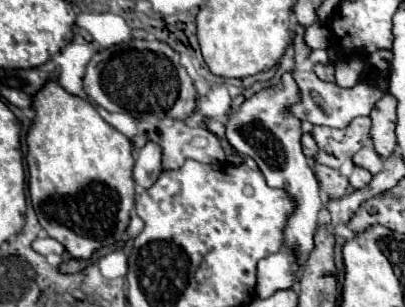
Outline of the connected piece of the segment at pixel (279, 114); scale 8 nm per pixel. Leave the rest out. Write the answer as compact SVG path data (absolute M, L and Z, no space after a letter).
M287 71L283 73L279 87L269 87L255 93L241 105L239 111L231 113L225 129L229 143L239 153L255 159L255 163L267 179L267 185L285 189L293 197L295 211L287 219L283 231L283 247L297 255L297 267L301 269L301 265L305 265L305 257L309 257L309 249L313 249L317 213L323 207L323 203L319 195L319 181L313 175L307 157L301 151L301 123L299 119L287 115L287 107L295 101L299 101L299 87L293 81L293 75Z

